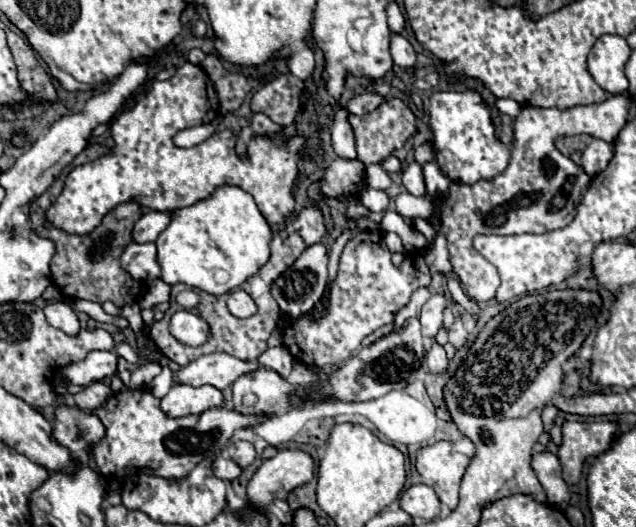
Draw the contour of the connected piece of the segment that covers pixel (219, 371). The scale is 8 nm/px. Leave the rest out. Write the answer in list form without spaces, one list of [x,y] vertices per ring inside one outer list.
[[[207,354],[197,360],[193,360],[187,366],[181,366],[177,372],[173,372],[175,384],[187,384],[187,386],[215,386],[219,390],[225,390],[231,386],[239,376],[257,370],[259,364],[243,362],[229,354]]]

